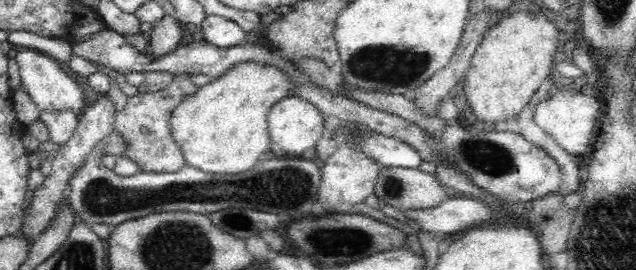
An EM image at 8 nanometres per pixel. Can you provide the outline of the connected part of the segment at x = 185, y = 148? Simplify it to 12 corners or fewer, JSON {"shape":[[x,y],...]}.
{"shape":[[246,61],[171,113],[186,165],[231,175],[269,148],[267,113],[294,95]]}

